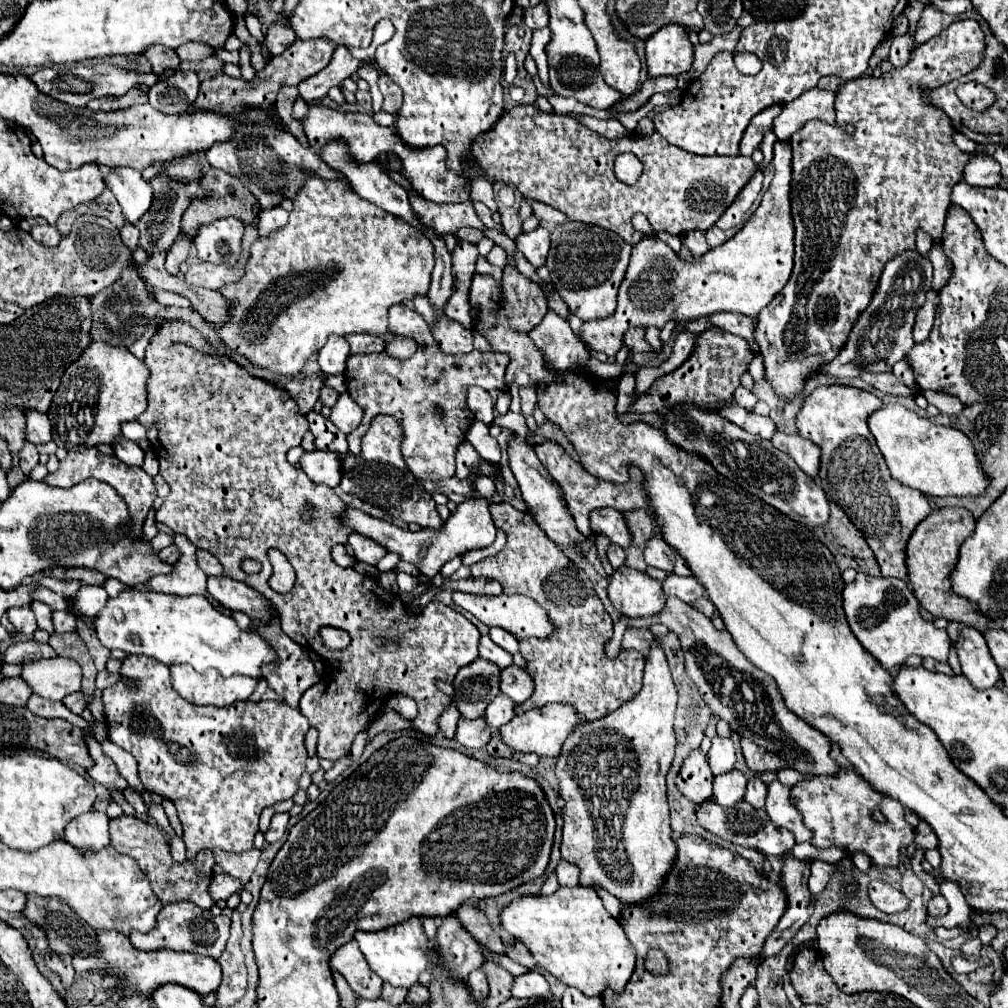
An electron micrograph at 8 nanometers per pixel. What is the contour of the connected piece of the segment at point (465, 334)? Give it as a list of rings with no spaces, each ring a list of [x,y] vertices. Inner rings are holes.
[[[414,296],[414,310],[430,324],[434,338],[438,340],[442,352],[446,354],[468,354],[472,352],[472,332],[462,328],[462,324],[450,320],[448,316],[438,316],[430,308],[428,296]]]

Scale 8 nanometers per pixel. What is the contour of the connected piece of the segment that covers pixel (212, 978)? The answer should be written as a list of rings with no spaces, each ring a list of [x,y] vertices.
[[[106,930],[98,932],[98,954],[96,956],[74,956],[72,960],[74,970],[78,974],[84,972],[98,972],[110,978],[116,978],[116,992],[120,996],[128,994],[138,994],[138,996],[152,996],[154,988],[160,988],[162,984],[182,984],[200,996],[206,996],[214,992],[220,984],[220,966],[214,958],[208,956],[194,956],[186,952],[170,952],[170,950],[160,950],[160,952],[142,952],[132,948],[128,936],[122,936],[120,932]]]

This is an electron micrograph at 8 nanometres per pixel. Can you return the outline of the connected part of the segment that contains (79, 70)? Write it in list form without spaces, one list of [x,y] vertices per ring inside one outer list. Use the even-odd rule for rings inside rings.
[[[70,64],[70,66],[56,66],[56,68],[42,68],[30,80],[40,88],[40,92],[54,96],[56,100],[62,100],[64,104],[70,104],[74,108],[84,108],[92,98],[102,98],[102,96],[120,96],[126,94],[130,88],[138,84],[152,86],[158,82],[158,74],[142,74],[142,72],[132,72],[126,68],[116,68],[116,66],[82,66],[82,64]],[[94,68],[106,68],[106,74],[98,74]]]

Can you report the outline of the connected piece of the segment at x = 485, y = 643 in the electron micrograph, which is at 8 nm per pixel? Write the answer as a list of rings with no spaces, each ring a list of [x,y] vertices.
[[[482,636],[482,638],[480,638],[478,654],[480,654],[480,658],[496,664],[498,668],[506,668],[506,666],[512,664],[512,654],[504,652],[498,644],[494,644],[494,642],[490,640],[490,636]]]

